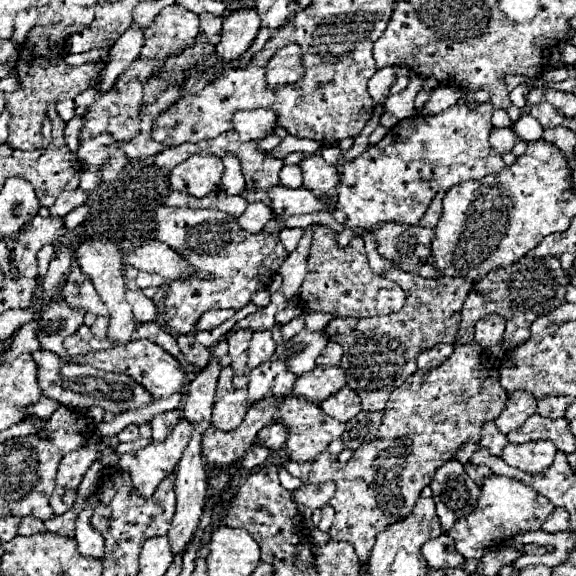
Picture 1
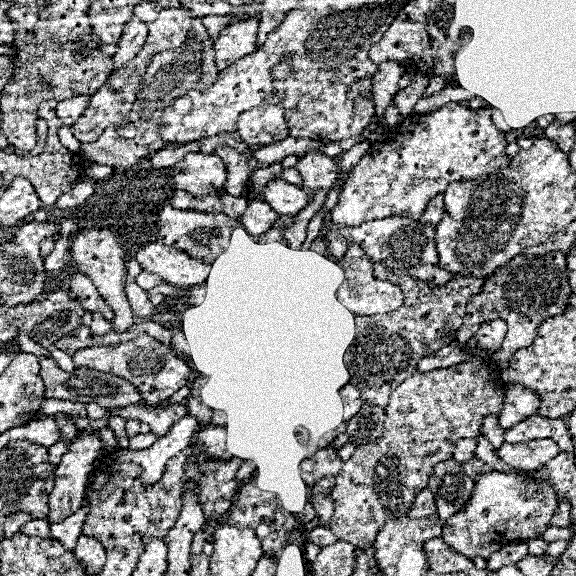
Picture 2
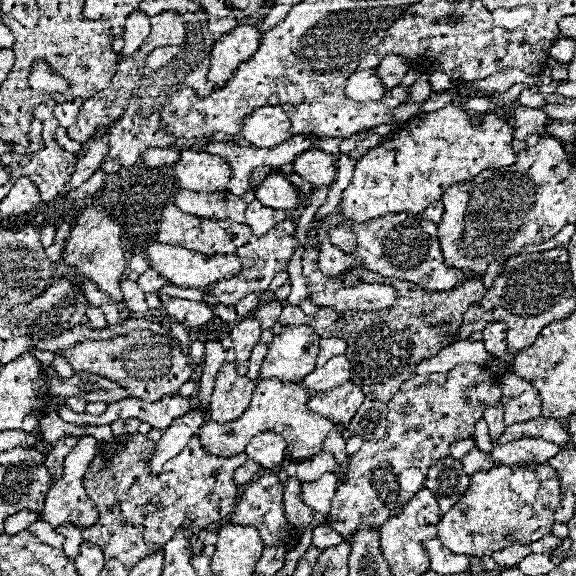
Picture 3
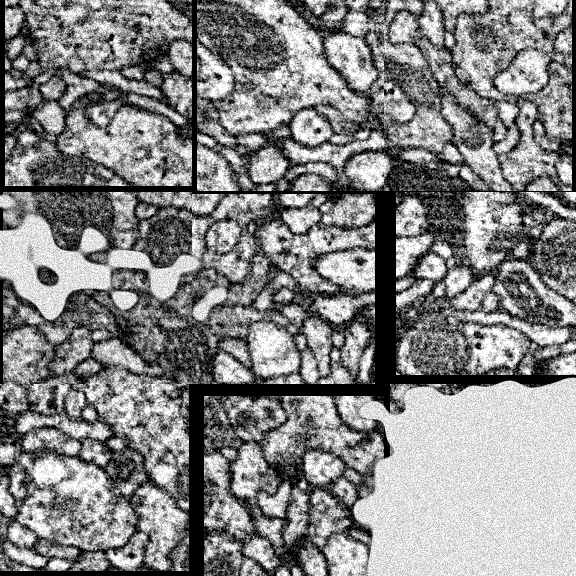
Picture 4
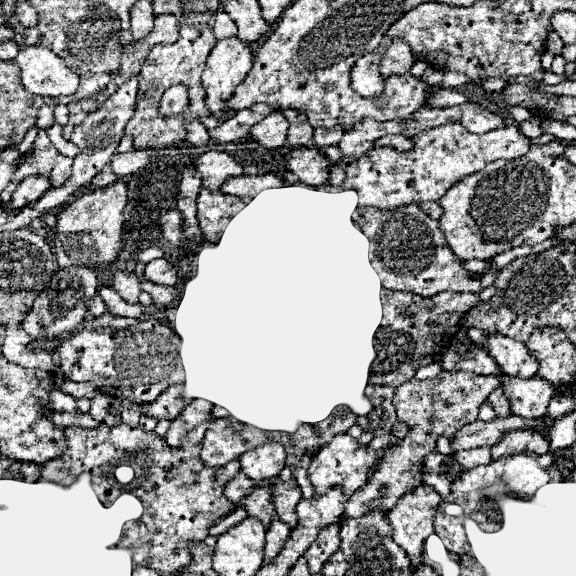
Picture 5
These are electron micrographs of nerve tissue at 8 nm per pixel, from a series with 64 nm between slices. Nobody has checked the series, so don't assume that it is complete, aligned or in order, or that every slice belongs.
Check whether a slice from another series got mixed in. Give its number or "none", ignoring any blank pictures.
none

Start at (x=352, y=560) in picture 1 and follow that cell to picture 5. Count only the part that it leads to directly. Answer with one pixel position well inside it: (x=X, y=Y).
(x=336, y=568)

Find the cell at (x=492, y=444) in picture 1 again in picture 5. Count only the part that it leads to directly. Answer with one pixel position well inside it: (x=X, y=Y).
(x=499, y=401)

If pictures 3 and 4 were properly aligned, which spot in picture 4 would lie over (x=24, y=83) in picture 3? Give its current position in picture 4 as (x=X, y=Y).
(x=546, y=82)

